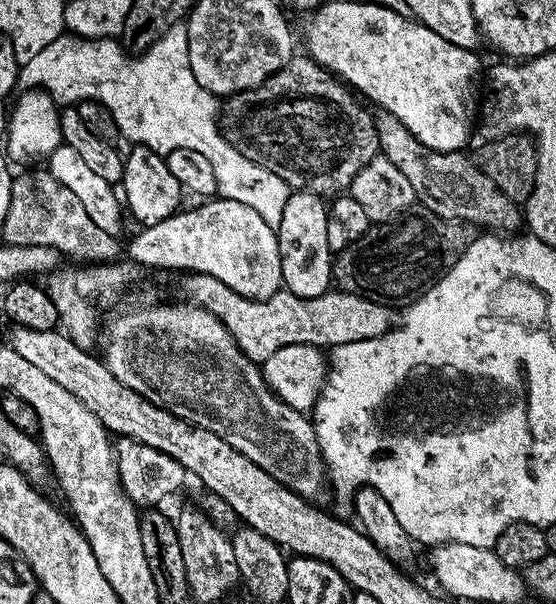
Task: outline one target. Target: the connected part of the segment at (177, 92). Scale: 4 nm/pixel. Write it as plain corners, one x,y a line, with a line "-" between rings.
180,24
178,26
171,26
169,28
169,32
165,32
165,36
161,36
161,40
157,40
157,44
153,44
150,46
147,50
144,50
142,52
136,53
134,56
132,56
114,37
112,38
83,38
78,36
75,33
70,32
64,32
63,35
60,36
57,40
53,40
53,44
45,44
45,48
41,48
41,52
37,52
37,56
33,56
28,60
28,62
22,63
19,68
19,83
18,85
22,87
24,91
29,90
37,90
37,89
44,89
46,90
47,94
53,99
56,104
78,104
81,102
86,102
88,100
92,102
100,102
101,105
103,105
105,108
109,108
109,112
113,116
113,120
117,120
117,128
119,129
120,135
125,139
128,138
128,143
137,145
137,146
148,146
151,150
155,150
157,153
162,155
167,155
168,152
171,150
176,150
177,148
193,148
193,152
201,152
201,156
205,156
205,160
209,160
209,164
213,164
213,173
217,175
217,188
219,189
219,194
222,195
222,197
228,198
229,200
237,200
237,204
245,204
245,208
253,208
253,212
257,212
257,216
261,216
261,220
265,220
265,224
269,224
270,226
274,226
276,228
279,227
281,224
281,212
285,212
285,200
287,199
287,195
289,193
289,187
287,185
287,182
285,180
281,180
281,176
277,176
273,172
269,172
265,168
261,168
261,164
253,164
253,160
249,160
245,156
241,156
241,152
237,152
237,148
233,144
229,144
229,140
226,138
226,136
223,134
223,131
219,124
219,115
221,113
221,106
220,103
217,101
216,95
210,94
201,84
197,84
197,76
193,76
193,68
189,64
189,36
187,35
187,28
186,25

